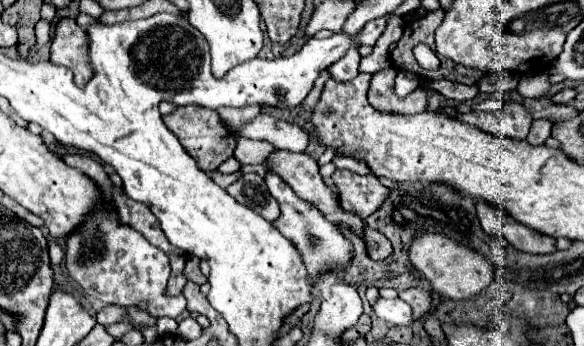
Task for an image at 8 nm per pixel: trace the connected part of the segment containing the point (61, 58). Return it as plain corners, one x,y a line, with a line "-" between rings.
66,18
56,26
56,34
52,38
50,62
56,66
64,66
74,72
74,84
82,88
92,76
88,68
88,40
84,36
84,28
76,24
76,20

